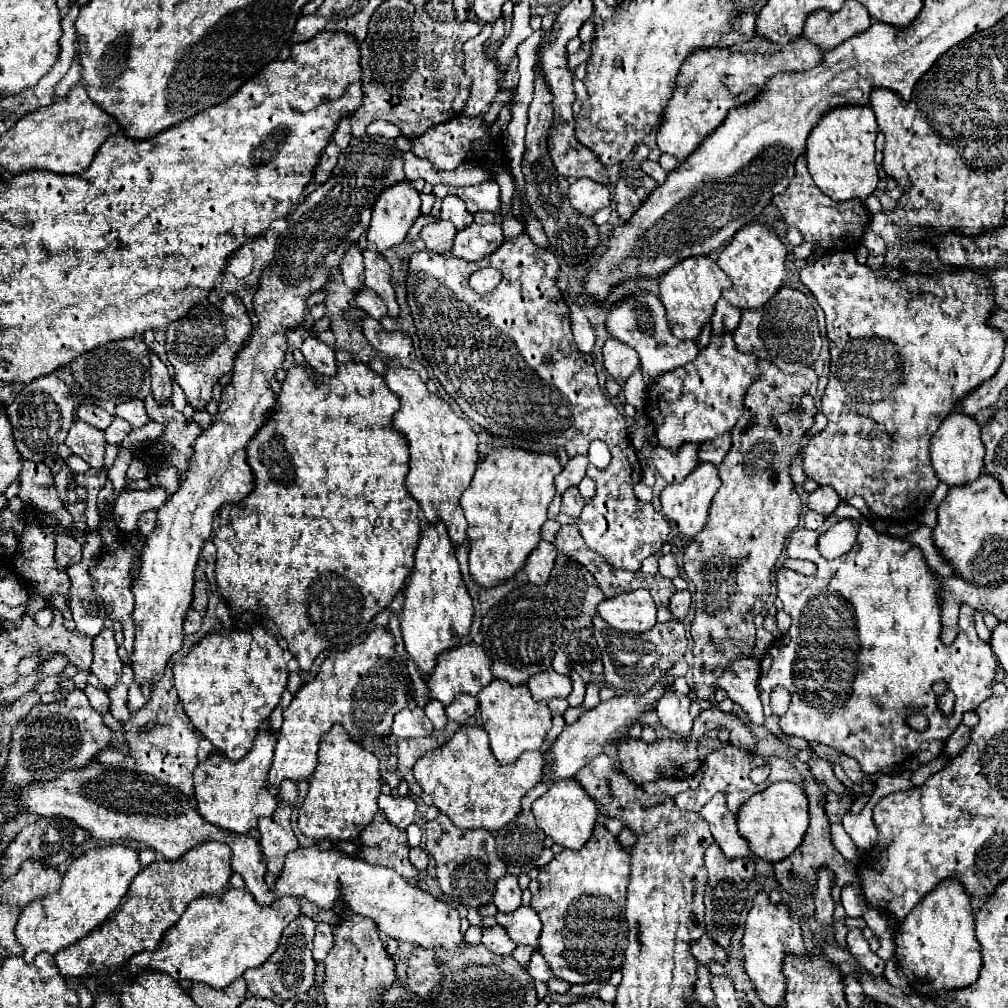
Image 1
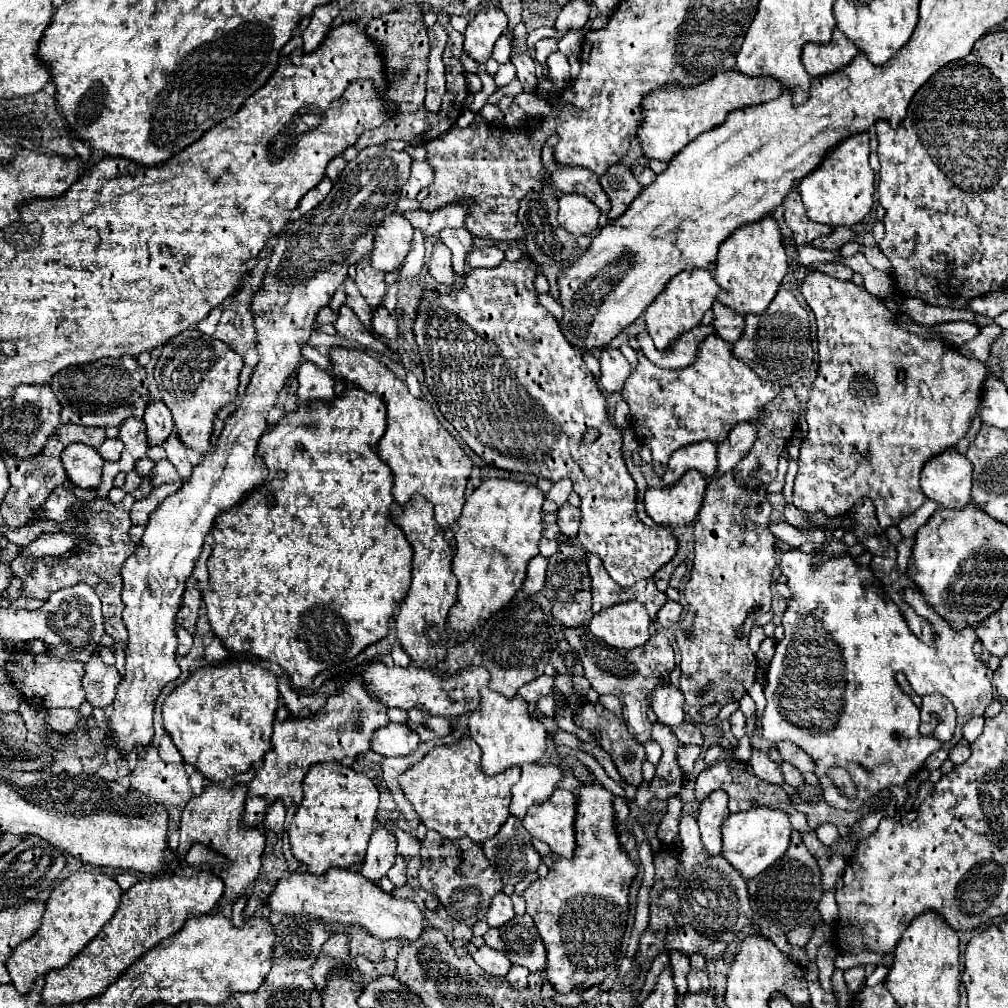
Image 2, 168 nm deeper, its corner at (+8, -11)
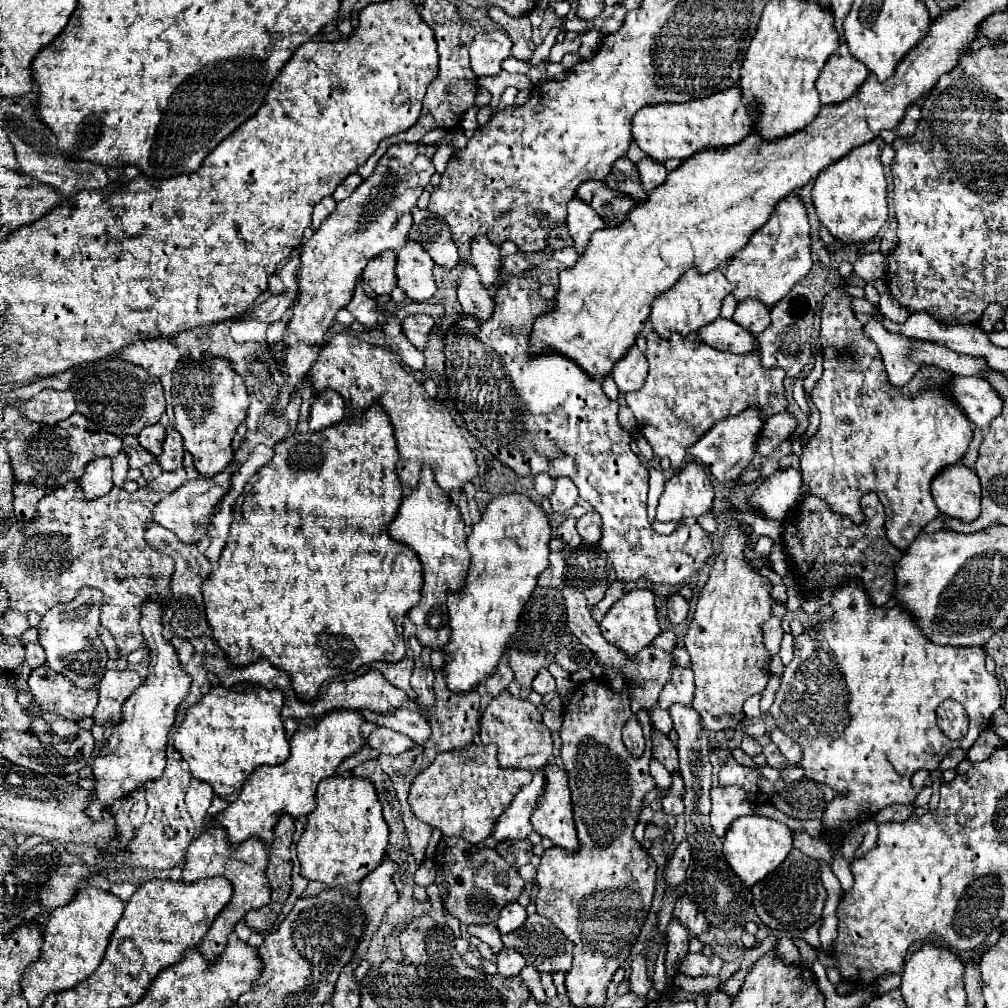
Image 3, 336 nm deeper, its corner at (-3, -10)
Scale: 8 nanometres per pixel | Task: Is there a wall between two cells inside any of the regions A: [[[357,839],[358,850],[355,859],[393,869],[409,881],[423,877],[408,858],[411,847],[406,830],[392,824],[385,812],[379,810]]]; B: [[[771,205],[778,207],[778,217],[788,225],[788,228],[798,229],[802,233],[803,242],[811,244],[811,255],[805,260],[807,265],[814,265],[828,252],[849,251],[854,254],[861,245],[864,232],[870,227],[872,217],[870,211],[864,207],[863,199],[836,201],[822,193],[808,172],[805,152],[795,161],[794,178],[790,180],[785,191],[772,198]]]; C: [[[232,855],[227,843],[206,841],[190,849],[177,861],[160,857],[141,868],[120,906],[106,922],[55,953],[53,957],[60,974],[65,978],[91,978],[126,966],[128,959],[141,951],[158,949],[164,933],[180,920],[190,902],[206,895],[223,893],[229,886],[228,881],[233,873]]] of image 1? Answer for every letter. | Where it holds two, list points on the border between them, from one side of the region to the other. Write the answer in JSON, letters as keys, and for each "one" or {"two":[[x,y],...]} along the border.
{"A":"one","B":"one","C":"one"}

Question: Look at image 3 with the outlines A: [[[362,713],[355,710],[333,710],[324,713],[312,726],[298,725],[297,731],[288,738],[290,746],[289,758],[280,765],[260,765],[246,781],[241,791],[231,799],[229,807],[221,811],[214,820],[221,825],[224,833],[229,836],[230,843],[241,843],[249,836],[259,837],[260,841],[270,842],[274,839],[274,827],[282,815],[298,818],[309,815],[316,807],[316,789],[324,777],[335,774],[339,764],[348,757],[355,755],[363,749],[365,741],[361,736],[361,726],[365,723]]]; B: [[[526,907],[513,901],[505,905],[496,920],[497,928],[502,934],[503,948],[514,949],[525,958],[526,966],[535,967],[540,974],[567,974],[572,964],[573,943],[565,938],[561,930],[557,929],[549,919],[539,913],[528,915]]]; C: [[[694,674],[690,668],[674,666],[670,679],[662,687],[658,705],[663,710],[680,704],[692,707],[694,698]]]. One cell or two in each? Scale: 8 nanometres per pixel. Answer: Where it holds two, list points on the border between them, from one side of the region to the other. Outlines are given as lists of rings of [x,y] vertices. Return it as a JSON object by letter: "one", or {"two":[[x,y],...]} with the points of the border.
{"A":"one","B":{"two":[[528,915],[516,929],[502,934]]},"C":"one"}

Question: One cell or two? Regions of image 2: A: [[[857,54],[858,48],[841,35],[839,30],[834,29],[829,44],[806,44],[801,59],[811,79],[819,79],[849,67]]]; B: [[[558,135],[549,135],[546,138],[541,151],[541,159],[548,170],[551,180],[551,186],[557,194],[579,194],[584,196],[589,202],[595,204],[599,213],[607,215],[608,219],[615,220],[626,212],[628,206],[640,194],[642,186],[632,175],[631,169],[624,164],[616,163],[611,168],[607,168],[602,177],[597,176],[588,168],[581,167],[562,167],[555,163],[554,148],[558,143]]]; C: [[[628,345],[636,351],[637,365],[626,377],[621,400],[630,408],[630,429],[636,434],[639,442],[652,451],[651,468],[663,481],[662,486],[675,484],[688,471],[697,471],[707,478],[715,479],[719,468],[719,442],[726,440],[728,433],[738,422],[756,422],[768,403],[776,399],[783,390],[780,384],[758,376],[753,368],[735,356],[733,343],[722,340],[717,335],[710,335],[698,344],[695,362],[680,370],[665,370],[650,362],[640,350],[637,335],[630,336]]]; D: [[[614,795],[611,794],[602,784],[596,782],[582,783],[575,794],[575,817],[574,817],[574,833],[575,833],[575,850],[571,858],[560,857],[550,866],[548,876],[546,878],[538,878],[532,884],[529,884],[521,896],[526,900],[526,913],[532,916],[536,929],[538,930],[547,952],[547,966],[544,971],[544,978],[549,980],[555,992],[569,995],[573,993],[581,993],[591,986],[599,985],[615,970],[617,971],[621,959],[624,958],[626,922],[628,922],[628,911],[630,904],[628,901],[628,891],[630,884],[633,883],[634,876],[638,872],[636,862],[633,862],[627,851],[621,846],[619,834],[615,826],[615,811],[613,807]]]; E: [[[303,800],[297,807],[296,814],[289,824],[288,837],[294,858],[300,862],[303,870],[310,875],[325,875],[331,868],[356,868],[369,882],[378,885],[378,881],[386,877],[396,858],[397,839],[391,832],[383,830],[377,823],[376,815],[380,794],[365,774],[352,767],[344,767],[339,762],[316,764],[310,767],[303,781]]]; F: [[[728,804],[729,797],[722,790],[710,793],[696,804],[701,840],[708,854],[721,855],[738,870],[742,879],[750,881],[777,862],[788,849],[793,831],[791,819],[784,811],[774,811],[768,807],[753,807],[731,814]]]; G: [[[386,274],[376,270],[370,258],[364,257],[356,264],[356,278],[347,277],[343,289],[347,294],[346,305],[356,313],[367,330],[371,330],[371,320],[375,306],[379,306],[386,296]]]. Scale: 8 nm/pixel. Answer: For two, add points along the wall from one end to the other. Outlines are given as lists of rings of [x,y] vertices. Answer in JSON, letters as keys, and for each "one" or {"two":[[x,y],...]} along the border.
{"A":"one","B":{"two":[[599,177],[598,181],[601,188],[609,200],[610,209],[607,215]]},"C":{"two":[[719,441],[702,439],[680,447],[669,457],[667,468],[661,477]]},"D":"one","E":{"two":[[378,824],[371,833],[363,861],[356,868]]},"F":{"two":[[730,812],[720,827],[721,854]]},"G":{"two":[[352,281],[355,283],[359,293],[374,306]]}}

